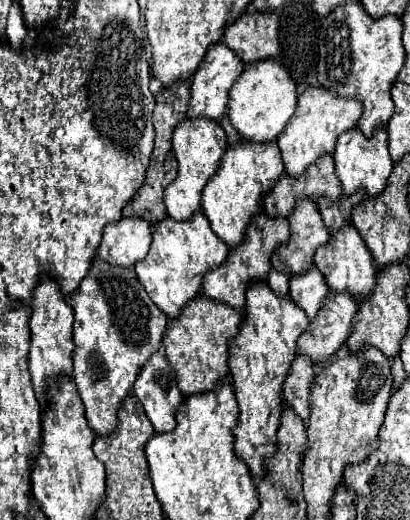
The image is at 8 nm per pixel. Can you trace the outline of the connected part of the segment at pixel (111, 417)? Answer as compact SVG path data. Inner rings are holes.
M93 259L87 277L71 295L75 311L73 323L73 381L85 405L89 427L97 435L107 435L117 427L117 409L129 395L133 381L151 353L163 349L161 339L167 315L149 299L133 269L119 269Z

